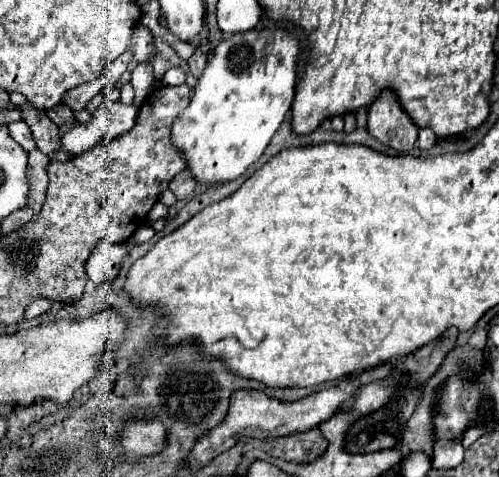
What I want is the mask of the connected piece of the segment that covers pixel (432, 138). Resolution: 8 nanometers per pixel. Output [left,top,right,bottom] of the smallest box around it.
[419,129,437,149]

